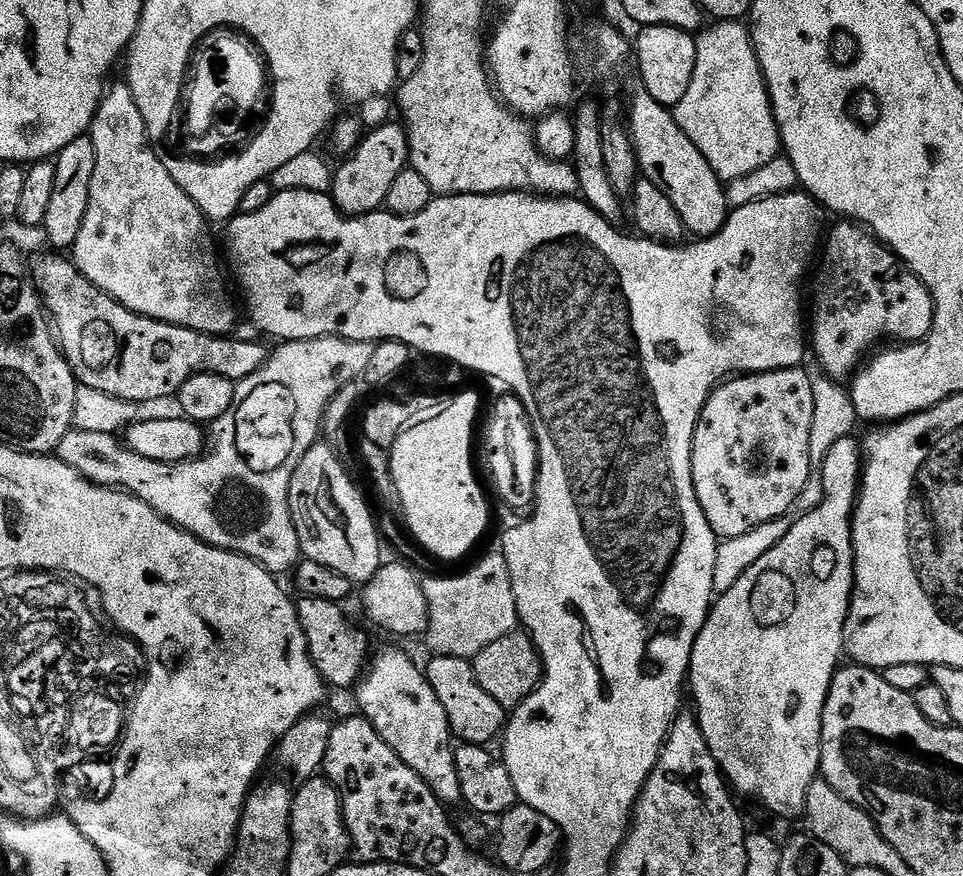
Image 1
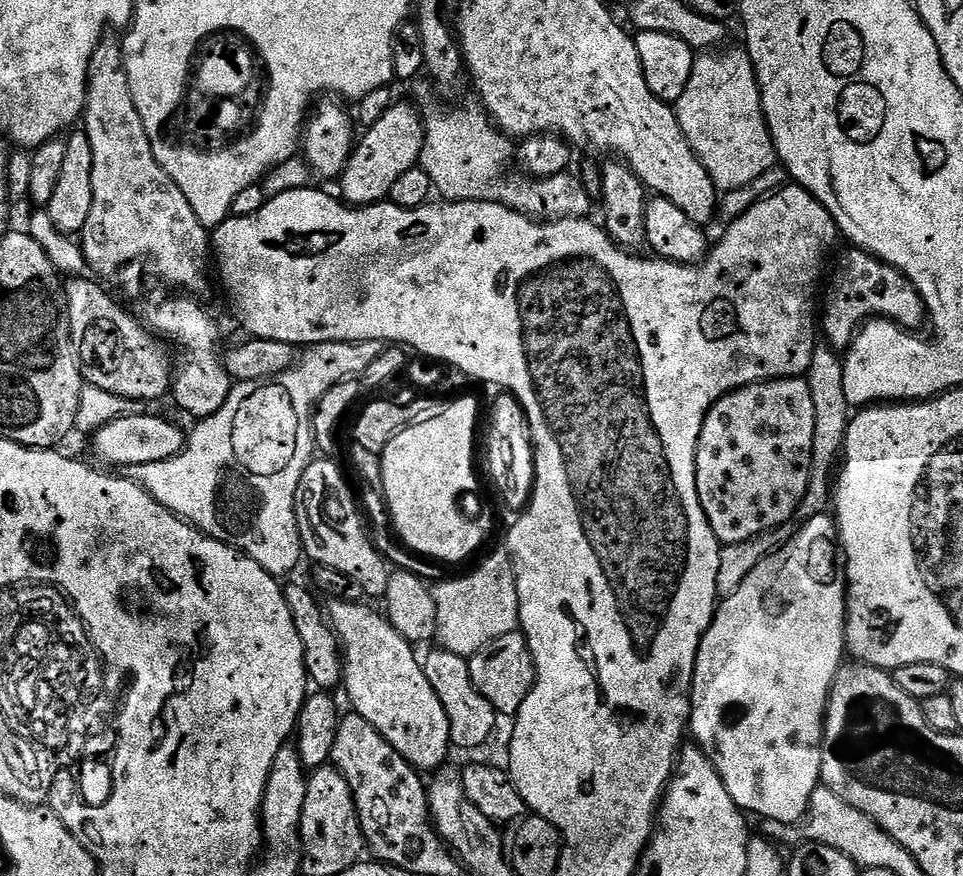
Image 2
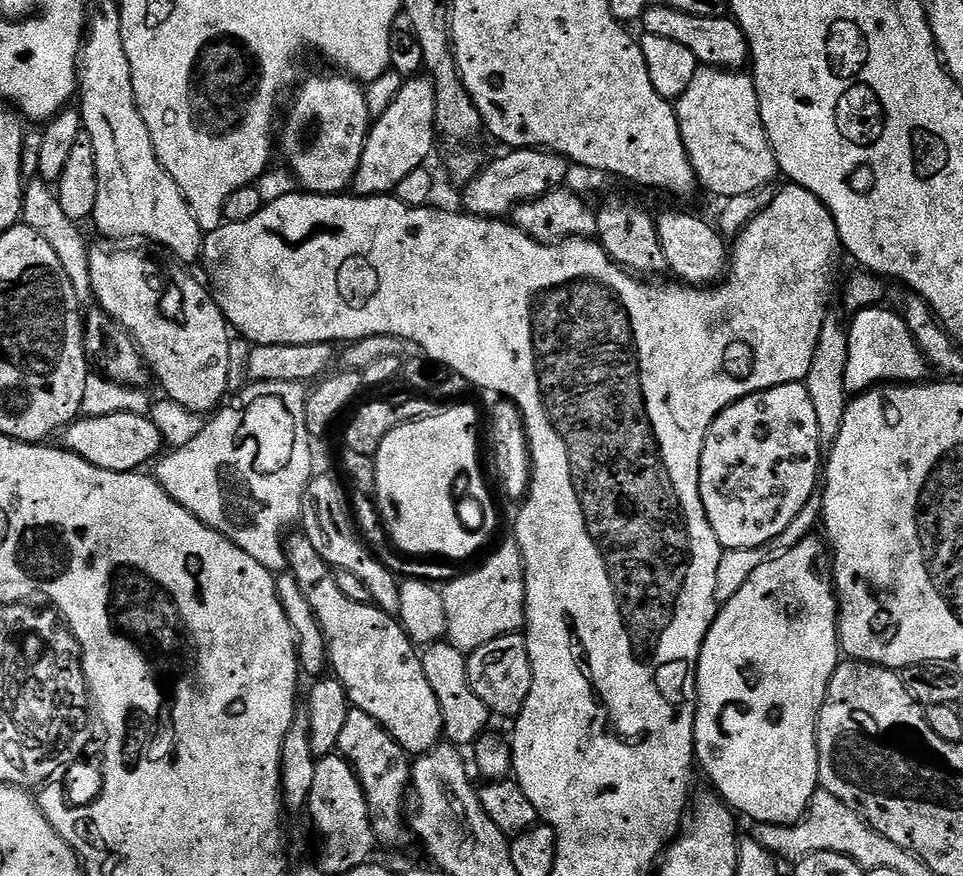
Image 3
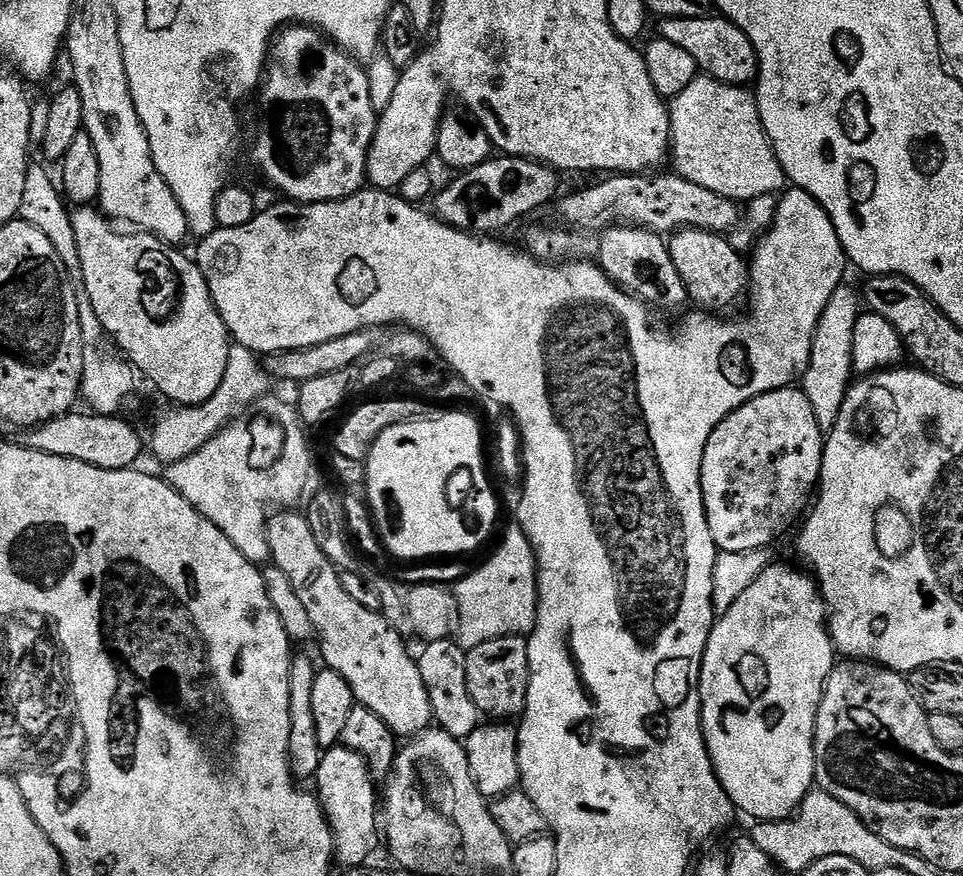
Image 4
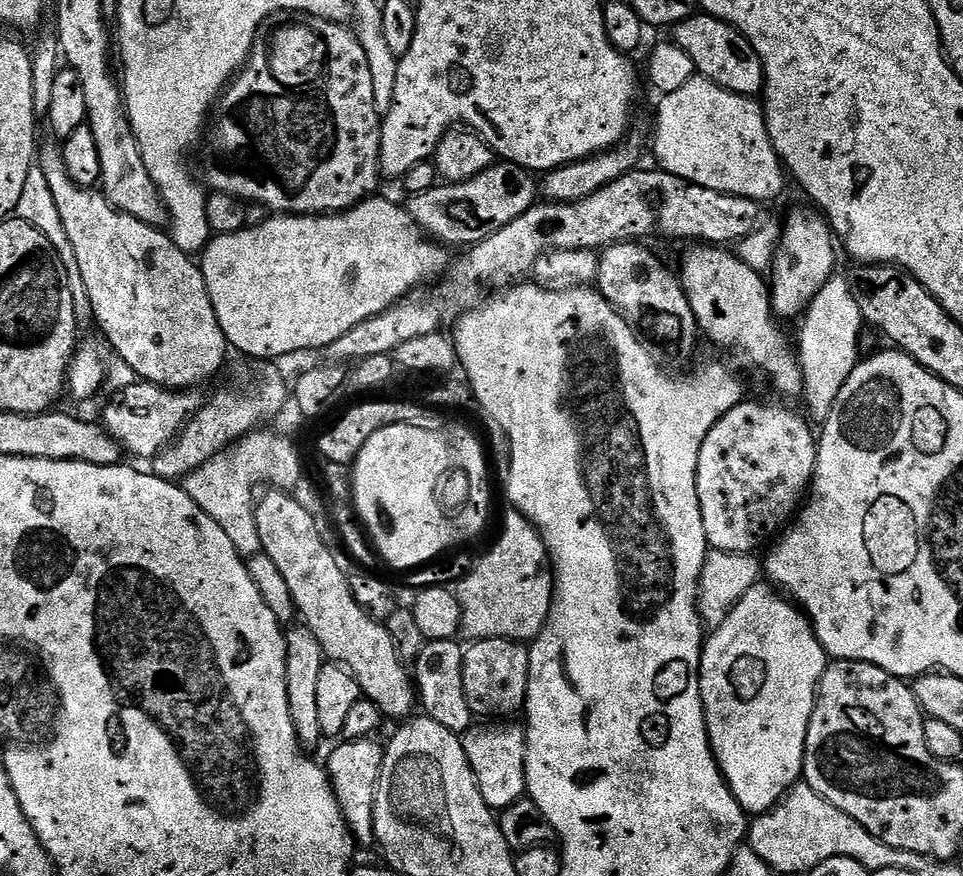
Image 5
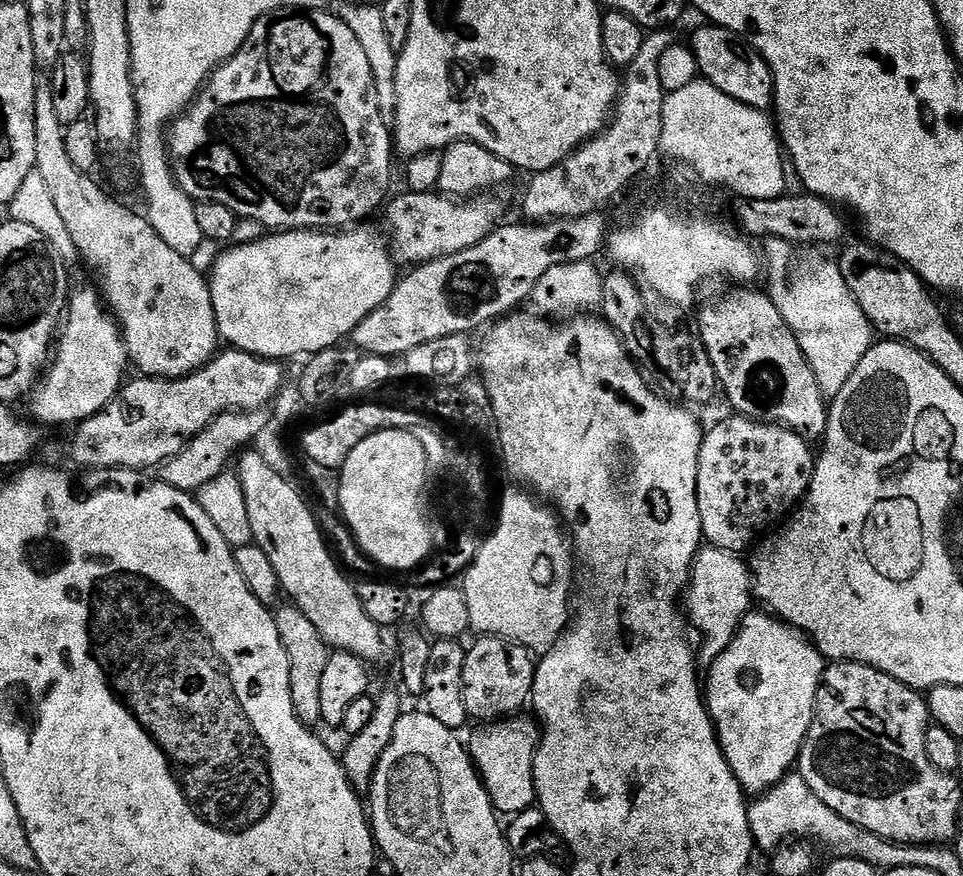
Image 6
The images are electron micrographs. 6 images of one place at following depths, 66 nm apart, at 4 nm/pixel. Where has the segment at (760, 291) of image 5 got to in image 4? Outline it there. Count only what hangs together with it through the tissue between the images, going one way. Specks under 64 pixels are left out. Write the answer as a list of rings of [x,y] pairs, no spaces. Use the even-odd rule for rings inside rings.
[[[681,228],[667,241],[667,246],[678,274],[682,274],[682,282],[686,282],[688,298],[693,305],[720,314],[725,311],[723,308],[738,303],[743,292],[745,295],[749,291],[749,265],[745,257],[734,250],[727,235],[701,228]]]

